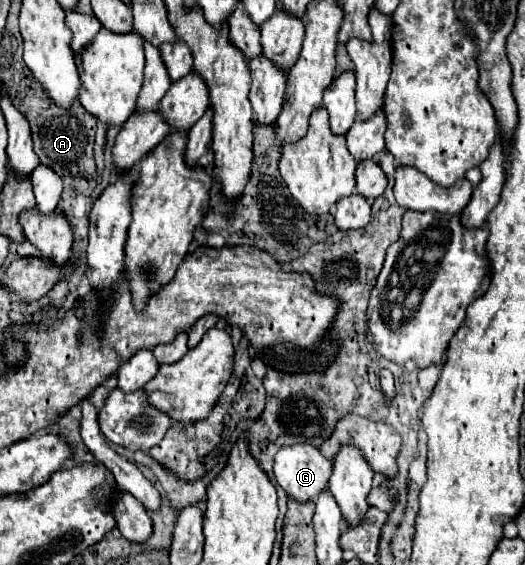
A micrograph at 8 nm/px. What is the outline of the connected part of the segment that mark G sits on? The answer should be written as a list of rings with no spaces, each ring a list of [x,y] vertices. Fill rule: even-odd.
[[[295,444],[275,454],[273,474],[289,498],[299,504],[315,500],[325,488],[333,464],[315,446]]]

